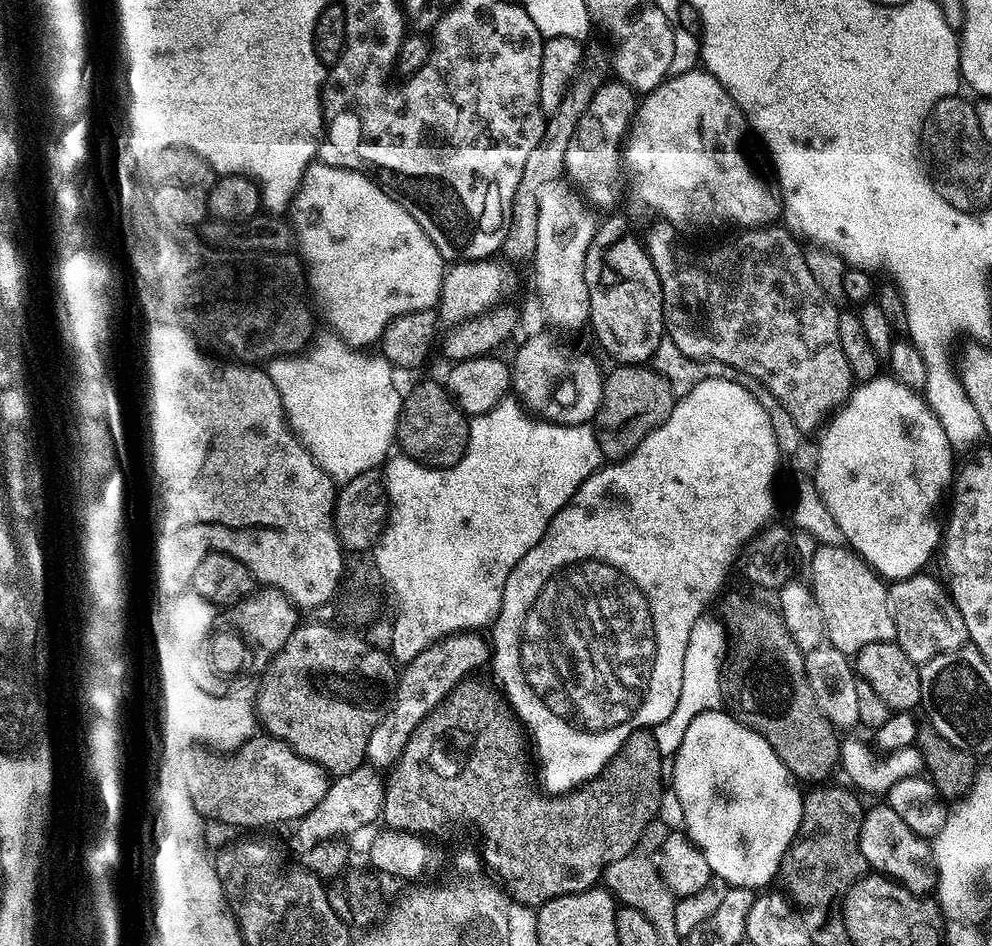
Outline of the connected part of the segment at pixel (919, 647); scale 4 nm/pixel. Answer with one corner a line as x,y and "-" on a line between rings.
917,574
887,585
890,617
896,637
894,643
917,666
938,654
953,652
969,643
966,622
953,602
949,589
929,574

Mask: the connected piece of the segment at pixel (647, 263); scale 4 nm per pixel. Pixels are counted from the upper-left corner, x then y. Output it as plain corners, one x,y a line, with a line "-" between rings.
627,235
600,242
592,249
592,280
611,355
621,365
653,363
659,345
669,336
659,271

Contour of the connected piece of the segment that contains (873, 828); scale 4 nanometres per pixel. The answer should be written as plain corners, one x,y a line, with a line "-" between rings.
887,802
876,804
865,811
860,831
860,849
869,869
896,881
903,888
917,894
928,894
928,891
931,893
937,887
933,845
915,833

